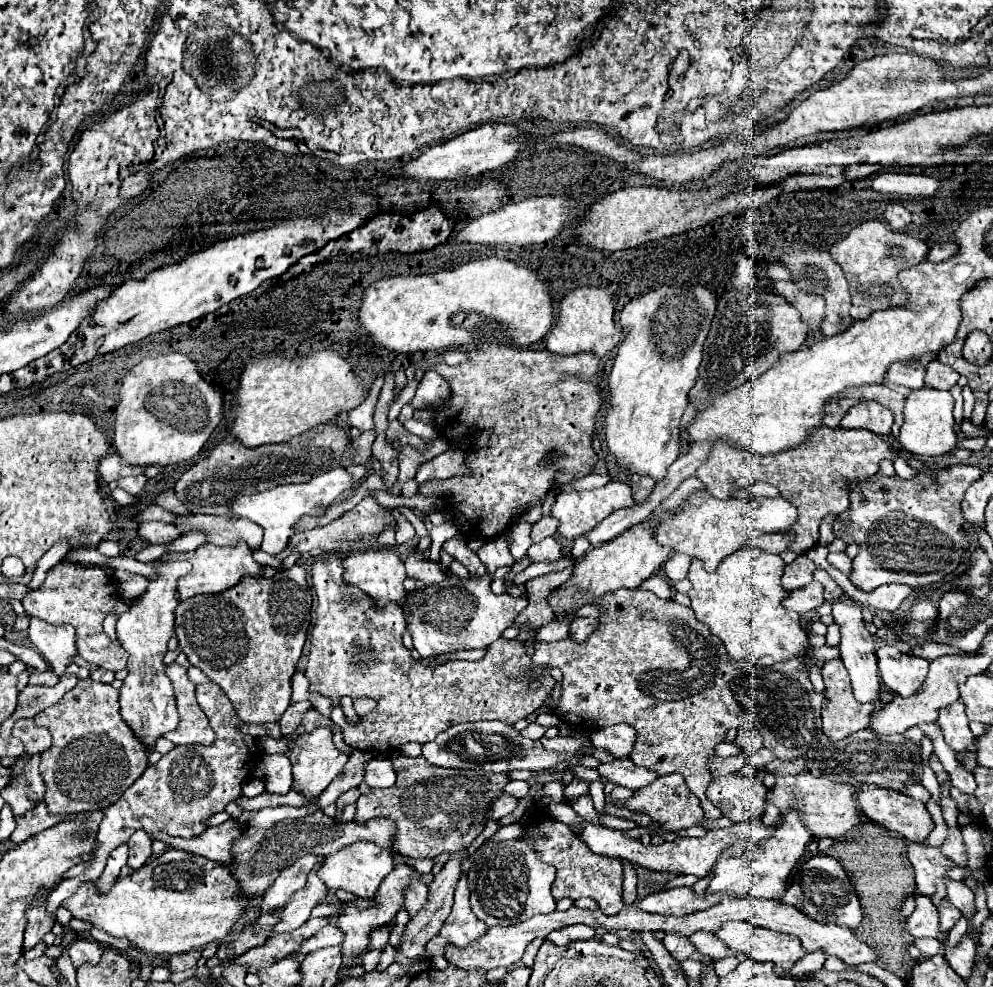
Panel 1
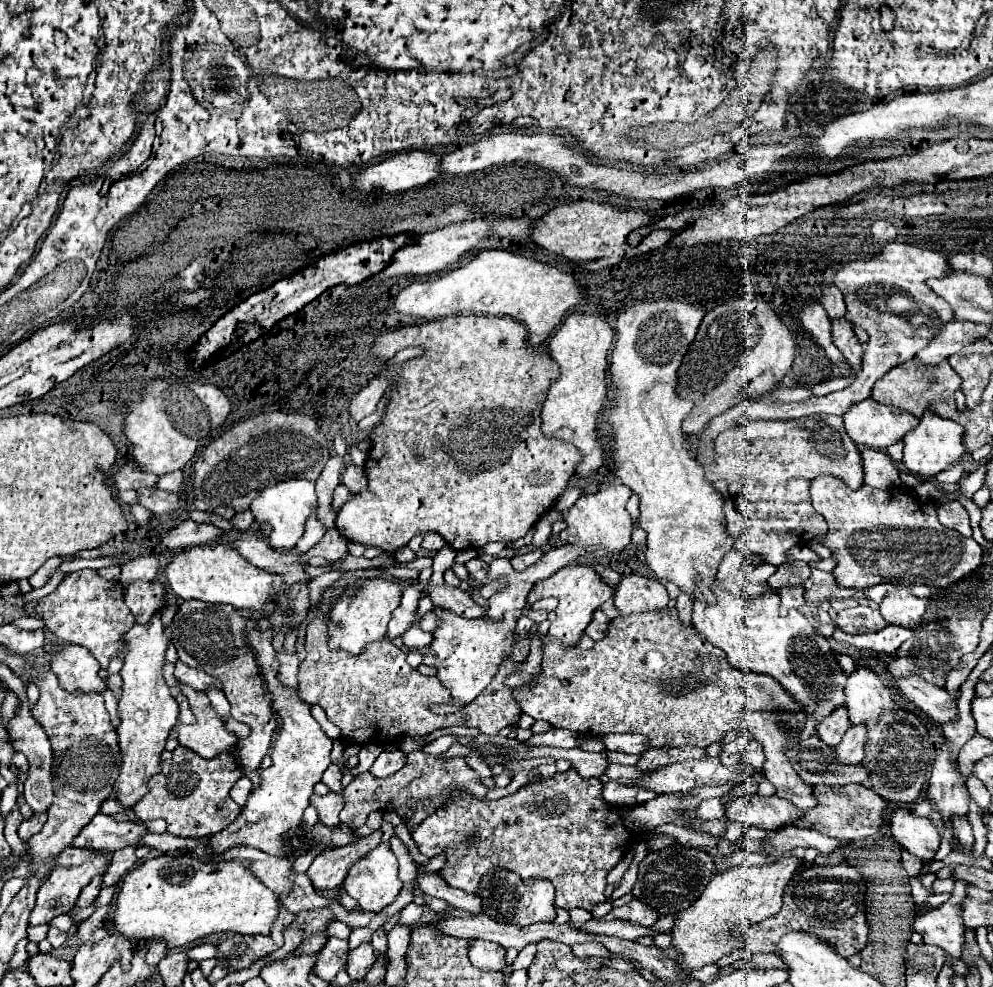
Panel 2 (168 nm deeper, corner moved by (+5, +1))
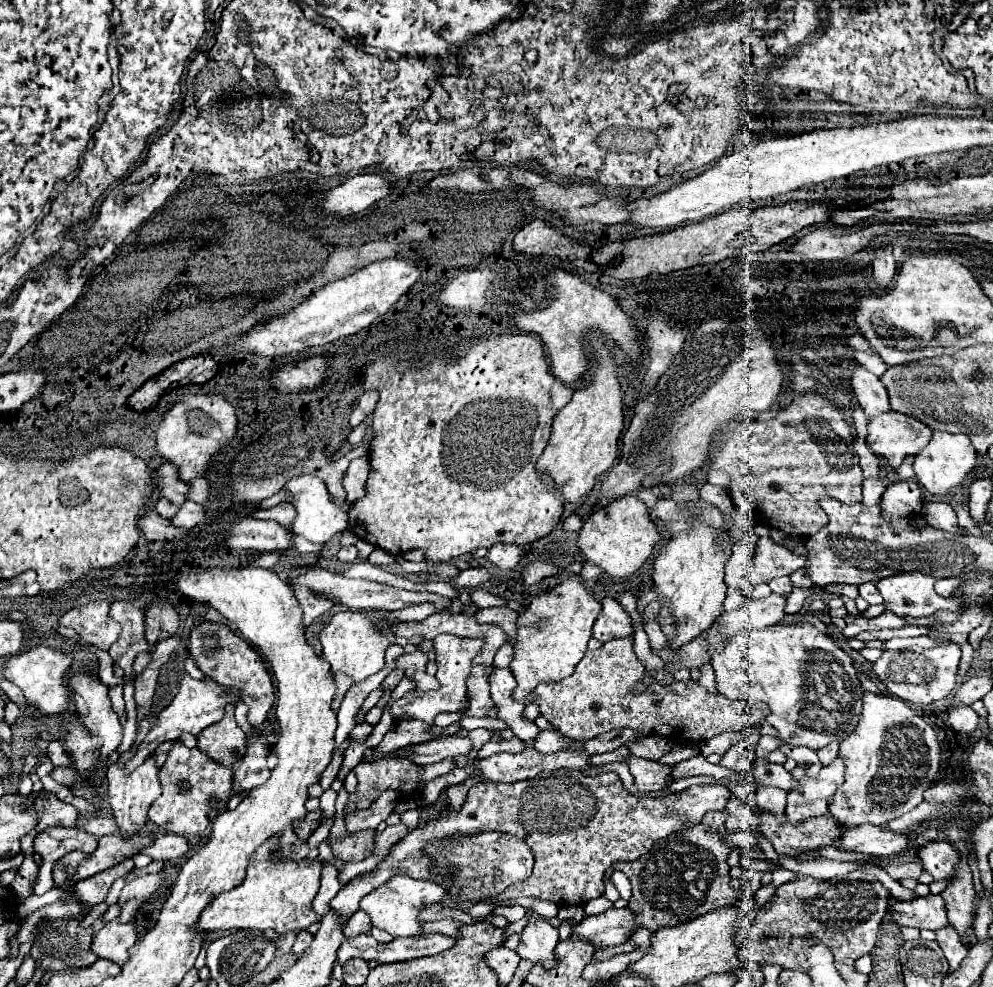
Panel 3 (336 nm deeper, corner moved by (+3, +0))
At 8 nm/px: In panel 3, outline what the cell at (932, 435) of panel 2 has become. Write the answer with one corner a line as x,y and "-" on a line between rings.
935,429
929,445
921,453
915,455
913,471
919,485
923,485
931,495
941,497
941,495
951,493
957,485
961,485
973,473
975,459
977,459
977,453
971,445
969,435
953,435
953,433

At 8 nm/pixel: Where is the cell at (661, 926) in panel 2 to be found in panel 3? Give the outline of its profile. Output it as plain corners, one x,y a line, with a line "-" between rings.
637,929
633,935
631,935
631,941
635,941
639,947
643,947
643,949
647,949
649,945
651,945
651,931
647,931
647,929

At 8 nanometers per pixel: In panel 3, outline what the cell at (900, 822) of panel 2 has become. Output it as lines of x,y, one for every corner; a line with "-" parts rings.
929,841
919,847
919,859
933,879
949,879
957,863
957,851
947,841

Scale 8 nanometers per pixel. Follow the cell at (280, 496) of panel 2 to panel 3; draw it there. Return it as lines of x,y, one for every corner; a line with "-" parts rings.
301,475
295,479
289,479
285,483
285,491
289,493
289,503
295,507
295,519
289,525
291,533
297,533
313,543
327,543
337,533
347,529
347,513
341,511
329,498
325,483
315,475

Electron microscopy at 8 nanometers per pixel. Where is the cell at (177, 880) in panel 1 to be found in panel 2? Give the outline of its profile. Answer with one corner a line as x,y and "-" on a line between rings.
189,854
177,856
161,856
153,860
145,860
127,874
121,882
119,892
115,896
115,912
113,926
117,932
129,938
159,938
165,940
169,948
185,946
197,938
215,934
215,932
241,932
241,934
269,934
273,922
279,916
281,896
269,890
261,880
257,880
251,870
251,862
231,860
231,862
201,862

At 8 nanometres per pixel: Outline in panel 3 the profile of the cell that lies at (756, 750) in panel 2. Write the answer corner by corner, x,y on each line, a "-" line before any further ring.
761,735
759,739
759,745
757,745
757,757
767,757
771,751
775,751
781,743
775,739
775,737
767,737
767,735

